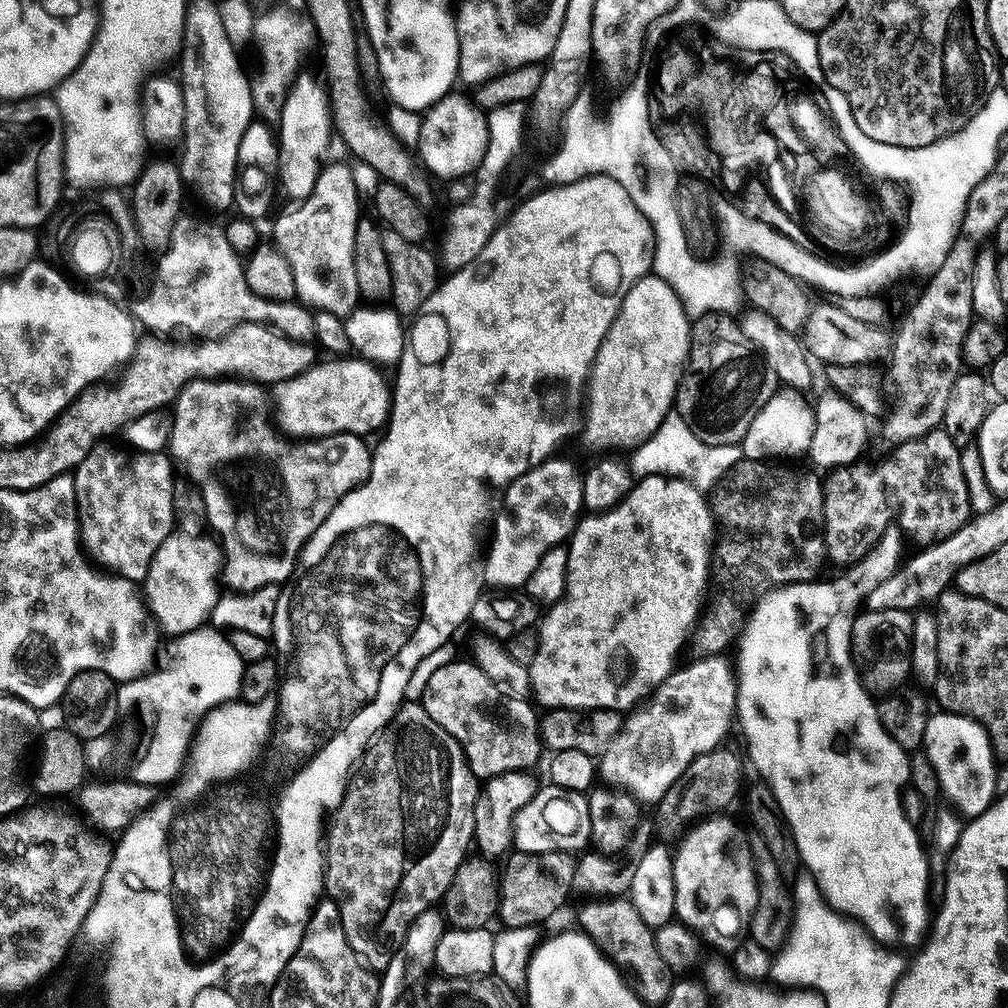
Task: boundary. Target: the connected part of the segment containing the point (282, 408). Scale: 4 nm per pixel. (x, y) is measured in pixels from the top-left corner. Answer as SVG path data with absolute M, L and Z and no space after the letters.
M324 358L313 363L311 367L299 372L289 380L281 380L271 389L270 400L276 403L274 408L274 424L285 437L299 438L301 441L333 436L339 432L355 432L369 434L375 428L383 429L390 411L390 384L384 381L383 371L374 363L363 359L344 360L348 358Z

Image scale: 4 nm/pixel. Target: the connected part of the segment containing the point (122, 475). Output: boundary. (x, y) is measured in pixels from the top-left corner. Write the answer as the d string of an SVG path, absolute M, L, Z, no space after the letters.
M112 442L95 444L81 464L74 469L76 481L76 510L80 522L82 547L101 569L125 580L142 582L148 577L152 559L158 554L158 546L166 542L176 520L176 480L172 477L171 455L164 452L144 452L115 448Z

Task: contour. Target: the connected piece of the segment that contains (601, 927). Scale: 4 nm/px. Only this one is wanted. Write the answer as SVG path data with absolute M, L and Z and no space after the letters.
M612 898L607 902L588 902L580 912L579 927L617 969L626 974L631 987L645 1006L664 1005L674 983L674 972L662 954L658 954L656 933L650 925L642 922L642 914L638 914L631 899Z

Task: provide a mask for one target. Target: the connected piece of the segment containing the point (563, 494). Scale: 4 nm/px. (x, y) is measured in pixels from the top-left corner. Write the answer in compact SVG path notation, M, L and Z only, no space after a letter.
M549 458L544 461L543 464L537 464L528 469L528 471L523 472L518 478L514 478L514 482L510 482L508 487L503 489L502 496L504 496L504 509L499 509L498 515L495 517L494 520L494 532L496 528L496 534L493 536L491 535L490 544L492 540L492 549L487 549L486 552L486 559L483 561L482 564L482 576L485 581L488 580L492 584L498 584L500 587L499 589L502 590L516 590L512 588L516 588L519 586L527 585L528 578L532 571L534 570L534 566L538 564L542 554L546 552L546 550L552 548L555 544L561 544L564 541L567 541L569 537L572 535L572 531L576 529L578 521L581 519L582 516L582 505L584 503L584 481L582 479L582 472L581 469L576 469L574 465L571 464L568 460L556 460L557 458Z

